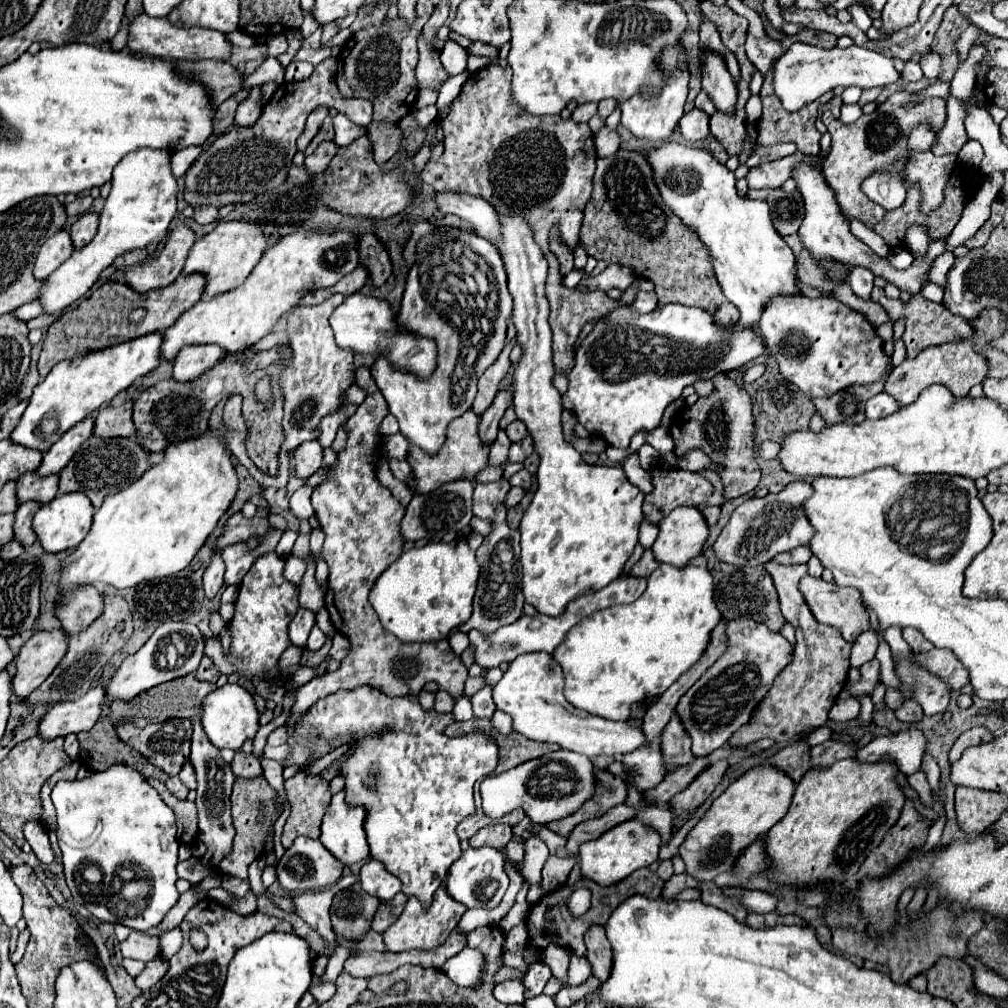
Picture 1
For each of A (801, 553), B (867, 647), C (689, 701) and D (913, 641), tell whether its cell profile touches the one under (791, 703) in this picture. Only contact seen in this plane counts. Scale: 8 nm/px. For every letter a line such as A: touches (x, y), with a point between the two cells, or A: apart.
A: touches (788, 564)
B: touches (849, 656)
C: touches (762, 697)
D: apart

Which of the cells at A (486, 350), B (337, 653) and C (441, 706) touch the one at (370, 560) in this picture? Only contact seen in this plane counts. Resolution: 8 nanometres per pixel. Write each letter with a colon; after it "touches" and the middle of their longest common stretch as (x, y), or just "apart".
A: touches (384, 400)
B: touches (348, 642)
C: touches (449, 693)

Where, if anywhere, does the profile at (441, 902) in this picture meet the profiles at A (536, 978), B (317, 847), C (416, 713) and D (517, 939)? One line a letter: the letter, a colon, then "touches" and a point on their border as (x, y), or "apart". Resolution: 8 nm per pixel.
A: apart
B: apart
C: touches (431, 900)
D: apart

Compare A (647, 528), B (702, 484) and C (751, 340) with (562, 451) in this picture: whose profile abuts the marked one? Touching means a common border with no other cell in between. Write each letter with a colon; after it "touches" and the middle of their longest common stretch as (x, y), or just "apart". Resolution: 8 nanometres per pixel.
A: touches (638, 530)
B: touches (642, 507)
C: touches (561, 402)

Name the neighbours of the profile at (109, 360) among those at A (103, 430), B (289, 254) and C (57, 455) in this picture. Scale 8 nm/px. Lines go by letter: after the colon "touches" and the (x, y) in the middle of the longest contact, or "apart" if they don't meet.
A: touches (99, 408)
B: touches (159, 347)
C: touches (67, 432)

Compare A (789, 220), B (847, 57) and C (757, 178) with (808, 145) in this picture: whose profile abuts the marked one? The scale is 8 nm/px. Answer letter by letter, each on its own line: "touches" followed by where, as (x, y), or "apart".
A: apart
B: touches (780, 99)
C: touches (808, 154)

